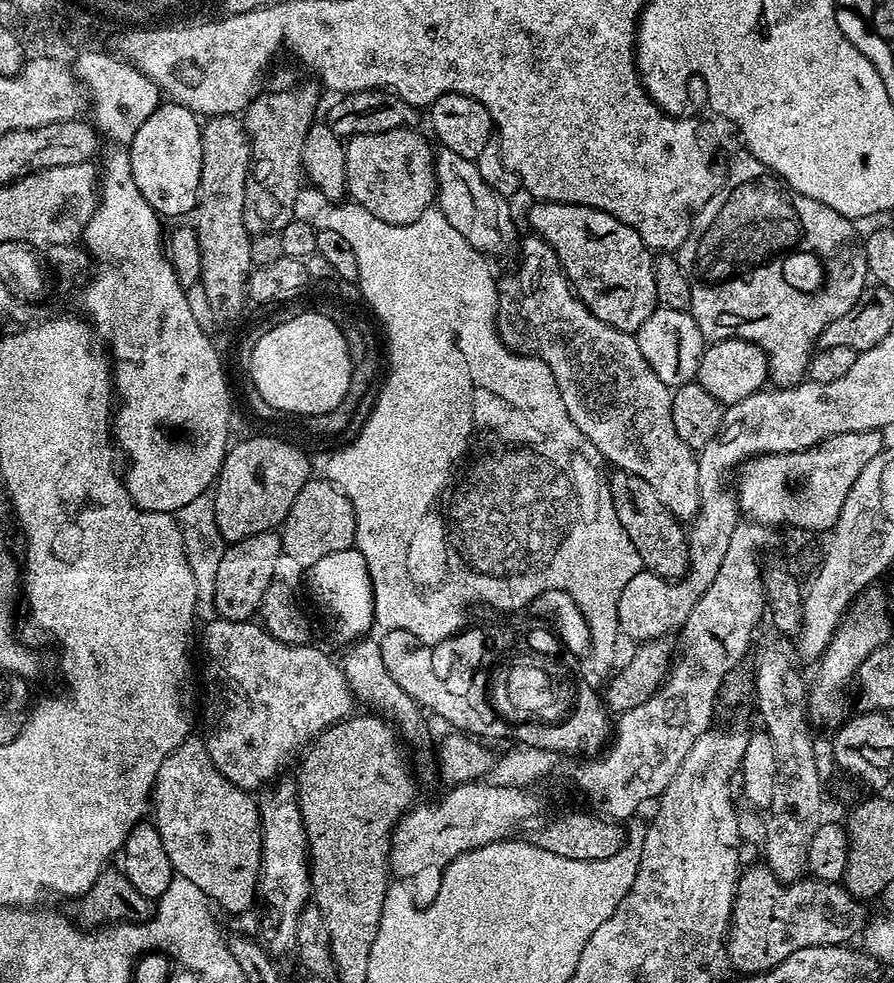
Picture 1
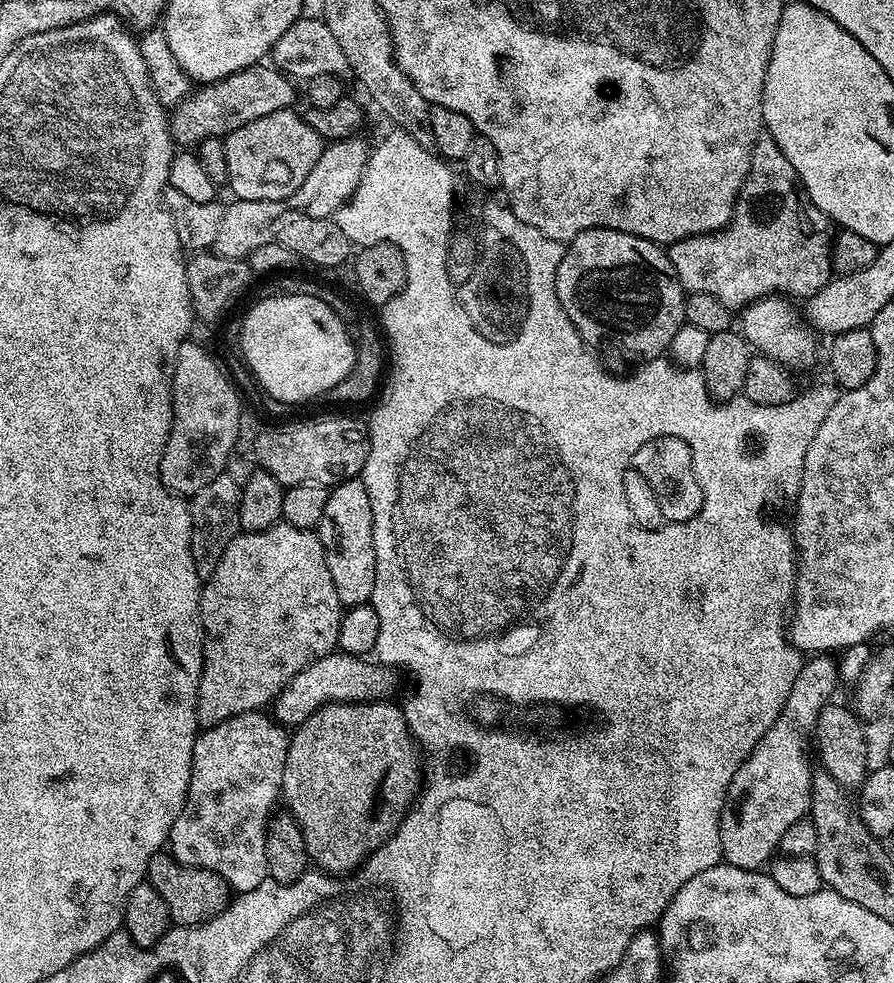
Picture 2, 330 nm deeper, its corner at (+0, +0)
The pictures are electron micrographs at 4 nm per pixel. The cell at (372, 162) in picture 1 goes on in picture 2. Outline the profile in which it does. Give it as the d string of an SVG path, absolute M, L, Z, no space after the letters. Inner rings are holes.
M283 108L274 114L266 114L266 118L258 118L246 126L234 130L229 136L223 137L223 142L226 146L226 170L228 171L227 187L229 189L232 188L233 193L231 195L238 200L289 200L298 190L298 186L302 186L302 182L304 181L306 171L306 160L304 164L304 132L307 133L308 131L308 123L304 121L304 117L299 111L296 113L296 110Z

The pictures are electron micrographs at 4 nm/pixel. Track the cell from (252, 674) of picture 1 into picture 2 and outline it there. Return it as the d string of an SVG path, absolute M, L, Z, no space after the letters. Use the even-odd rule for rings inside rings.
M263 711L238 714L221 724L205 727L197 735L192 755L188 797L168 835L170 854L177 864L217 872L237 893L254 890L269 877L266 862L268 821L281 799L282 774L286 766L289 733Z

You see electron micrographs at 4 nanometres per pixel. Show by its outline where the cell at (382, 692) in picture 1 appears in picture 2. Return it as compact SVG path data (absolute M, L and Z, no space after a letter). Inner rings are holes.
M359 479L343 481L329 491L326 510L322 510L318 525L318 535L326 554L326 566L330 570L330 578L334 578L334 590L338 590L341 605L349 609L369 603L376 577L372 507Z

